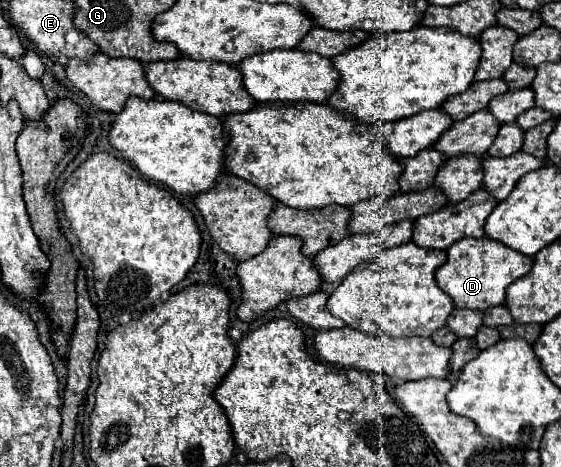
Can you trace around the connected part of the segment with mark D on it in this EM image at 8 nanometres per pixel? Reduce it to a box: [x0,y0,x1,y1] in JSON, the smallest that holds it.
[435,237,531,311]

